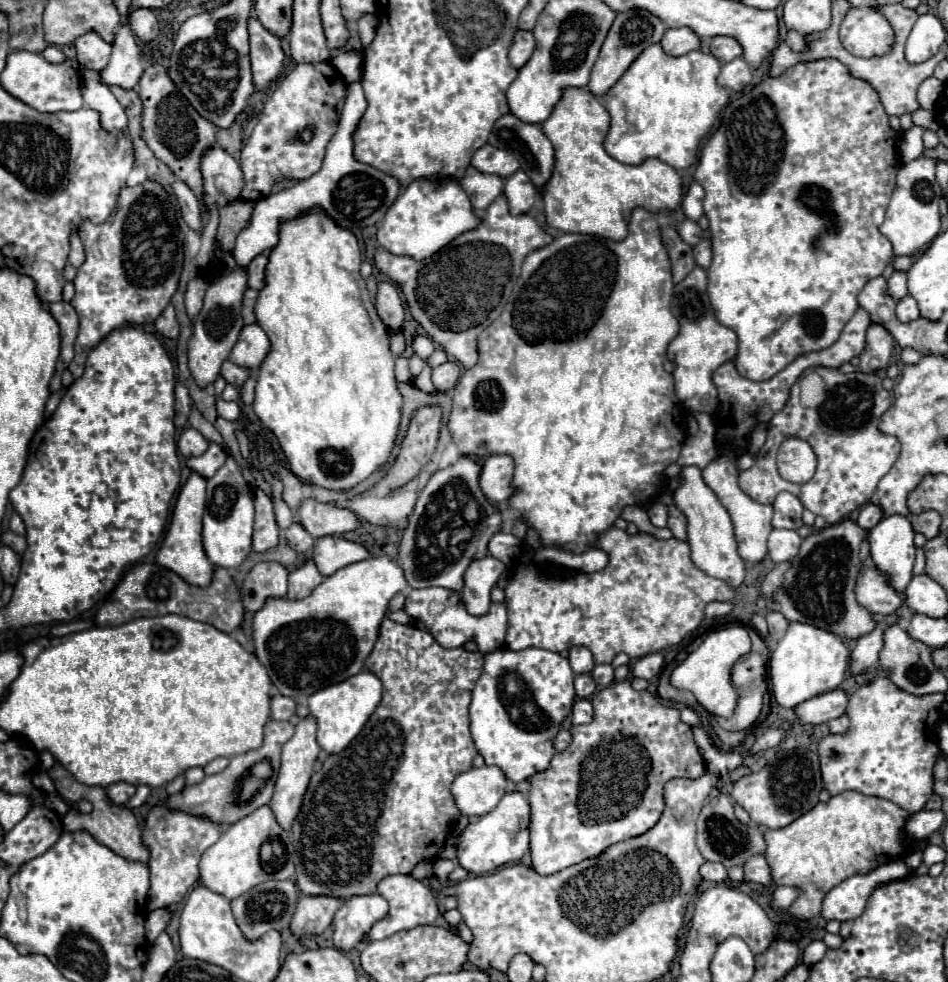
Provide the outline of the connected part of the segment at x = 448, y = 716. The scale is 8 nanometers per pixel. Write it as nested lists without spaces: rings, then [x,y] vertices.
[[[383,619],[381,629],[379,629],[379,639],[375,643],[375,649],[371,653],[371,657],[365,663],[365,669],[375,673],[381,683],[383,683],[383,699],[379,703],[379,707],[375,709],[375,713],[369,717],[367,725],[363,727],[363,731],[353,739],[353,743],[339,755],[329,755],[321,767],[321,771],[317,771],[311,777],[311,783],[307,787],[307,793],[303,797],[301,803],[301,811],[297,815],[297,819],[293,821],[291,827],[291,835],[293,835],[293,845],[295,845],[295,853],[297,853],[297,887],[301,889],[303,895],[327,895],[327,897],[337,897],[337,899],[347,899],[353,895],[371,895],[377,891],[377,885],[383,877],[387,875],[409,875],[413,871],[413,867],[421,861],[437,861],[439,853],[447,841],[447,837],[453,833],[453,825],[459,817],[459,809],[455,805],[455,799],[449,791],[453,779],[471,769],[471,761],[477,755],[477,749],[473,745],[471,733],[469,733],[469,703],[471,703],[471,691],[475,687],[475,681],[479,679],[481,671],[483,671],[483,655],[479,651],[467,651],[463,647],[457,649],[443,649],[433,637],[431,633],[413,627],[413,625],[401,625],[395,623],[391,619]]]

